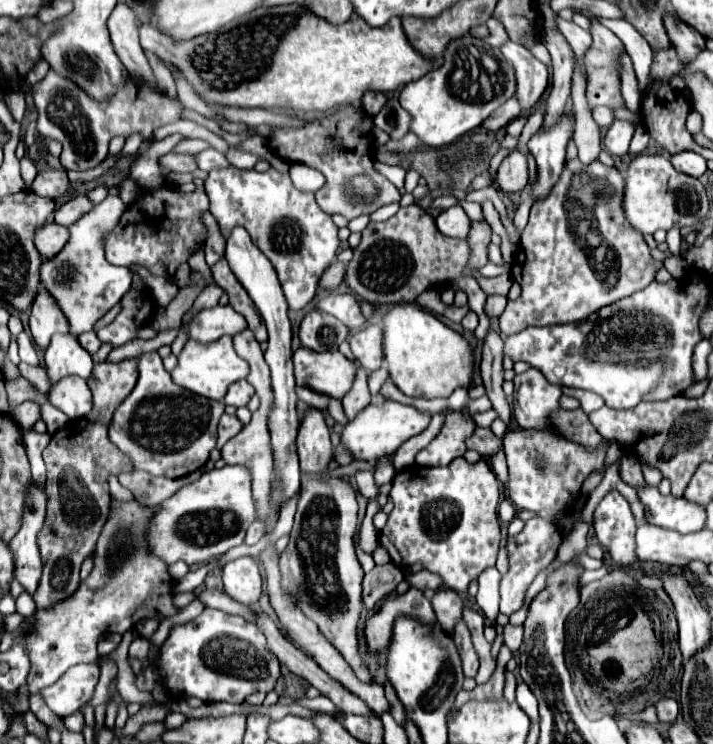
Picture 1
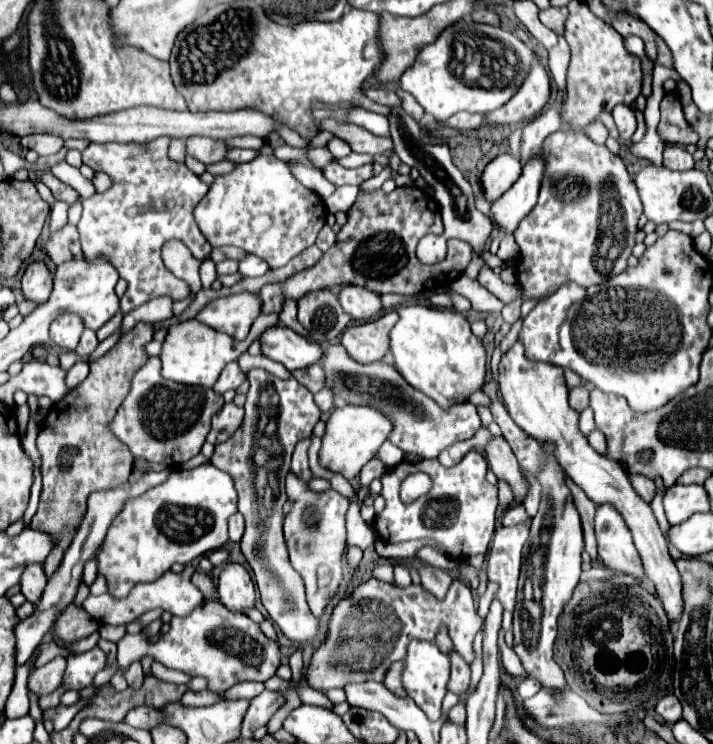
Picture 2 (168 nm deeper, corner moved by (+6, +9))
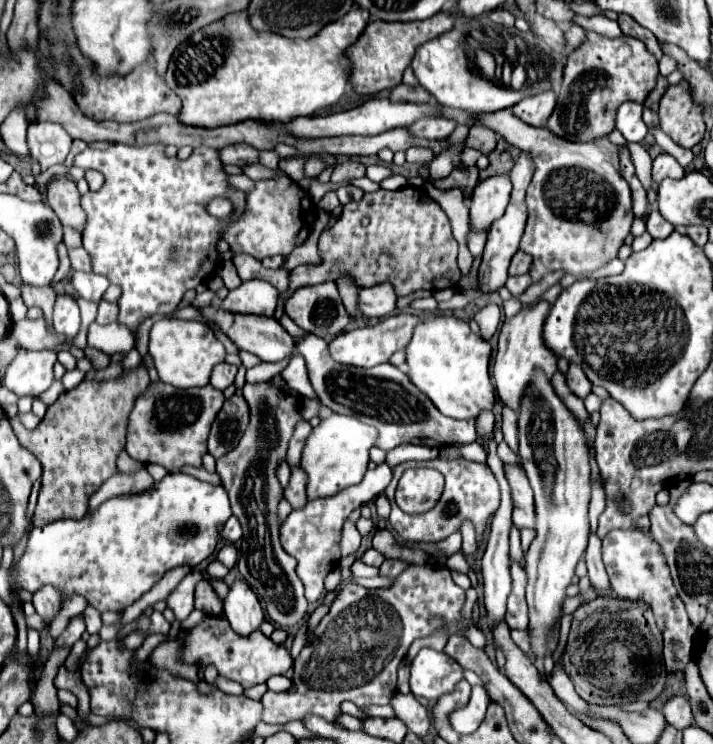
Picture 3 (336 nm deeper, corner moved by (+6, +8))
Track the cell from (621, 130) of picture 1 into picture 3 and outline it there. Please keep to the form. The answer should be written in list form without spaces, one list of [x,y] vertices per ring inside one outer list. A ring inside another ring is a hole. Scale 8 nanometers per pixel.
[[[622,103],[618,107],[618,113],[616,113],[616,129],[624,135],[626,141],[642,141],[648,133],[644,121],[642,121],[642,109],[644,105],[640,103]]]

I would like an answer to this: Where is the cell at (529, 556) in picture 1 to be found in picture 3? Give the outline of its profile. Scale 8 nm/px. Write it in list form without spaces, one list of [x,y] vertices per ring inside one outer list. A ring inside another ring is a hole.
[[[510,559],[510,577],[512,577],[512,591],[508,597],[508,611],[506,611],[506,625],[510,629],[524,629],[528,627],[528,607],[524,603],[524,571],[520,563]]]

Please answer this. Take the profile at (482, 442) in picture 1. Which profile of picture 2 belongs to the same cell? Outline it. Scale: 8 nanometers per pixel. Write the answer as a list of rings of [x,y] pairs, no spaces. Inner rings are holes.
[[[502,436],[494,438],[486,446],[486,460],[488,460],[492,472],[496,474],[496,478],[504,480],[512,488],[514,504],[522,504],[530,492],[530,484],[522,476],[520,466],[516,462],[516,456]]]

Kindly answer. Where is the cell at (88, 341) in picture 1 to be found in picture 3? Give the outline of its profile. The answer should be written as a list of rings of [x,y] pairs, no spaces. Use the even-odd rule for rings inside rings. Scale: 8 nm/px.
[[[90,345],[84,347],[84,355],[92,361],[92,365],[94,365],[96,369],[104,369],[104,367],[110,363],[110,355],[106,355],[106,353],[102,353],[100,349],[94,349],[94,347],[90,347]]]

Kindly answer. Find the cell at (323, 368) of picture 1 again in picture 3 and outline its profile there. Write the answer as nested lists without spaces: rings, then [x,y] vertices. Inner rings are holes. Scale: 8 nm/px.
[[[224,311],[204,313],[222,327],[238,349],[254,353],[266,363],[276,363],[296,353],[294,339],[274,317],[228,315]]]

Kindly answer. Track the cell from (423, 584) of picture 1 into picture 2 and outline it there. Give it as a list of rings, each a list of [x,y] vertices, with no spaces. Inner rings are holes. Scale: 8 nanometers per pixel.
[[[396,564],[396,566],[394,566],[394,586],[406,588],[406,586],[410,586],[410,584],[412,584],[412,580],[410,580],[410,572],[408,572],[404,566]]]

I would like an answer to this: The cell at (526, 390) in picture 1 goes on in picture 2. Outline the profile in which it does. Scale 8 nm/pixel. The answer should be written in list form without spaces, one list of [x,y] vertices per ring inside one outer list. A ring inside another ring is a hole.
[[[516,340],[512,348],[502,356],[498,364],[498,386],[502,402],[512,416],[512,420],[528,432],[532,438],[536,438],[540,444],[554,444],[556,458],[566,470],[566,474],[576,482],[586,496],[594,504],[612,504],[624,518],[626,526],[632,532],[636,550],[642,558],[646,576],[652,580],[658,598],[664,604],[664,610],[668,618],[672,618],[674,630],[678,628],[678,620],[682,614],[682,582],[680,574],[676,570],[676,564],[672,556],[668,554],[666,538],[662,536],[658,522],[654,518],[652,508],[632,490],[632,484],[628,482],[628,474],[620,464],[614,460],[602,458],[586,440],[586,436],[578,430],[578,412],[570,408],[568,404],[568,388],[564,382],[564,374],[560,366],[548,366],[546,362],[532,362],[524,354],[524,346]]]

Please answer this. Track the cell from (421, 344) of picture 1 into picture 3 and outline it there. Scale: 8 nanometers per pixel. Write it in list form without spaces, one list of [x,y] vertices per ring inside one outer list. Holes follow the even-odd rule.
[[[454,315],[420,317],[420,323],[414,327],[412,339],[406,345],[408,377],[446,417],[478,417],[480,411],[492,409],[496,395],[488,373],[490,353],[490,343],[474,335],[466,321]]]

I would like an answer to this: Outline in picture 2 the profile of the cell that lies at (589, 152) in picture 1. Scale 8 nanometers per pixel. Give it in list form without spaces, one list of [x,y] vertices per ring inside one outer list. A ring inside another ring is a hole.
[[[600,120],[588,124],[588,128],[582,128],[582,132],[584,132],[588,138],[592,138],[596,144],[604,144],[606,138],[608,138],[608,130],[606,130],[606,126],[604,126]]]

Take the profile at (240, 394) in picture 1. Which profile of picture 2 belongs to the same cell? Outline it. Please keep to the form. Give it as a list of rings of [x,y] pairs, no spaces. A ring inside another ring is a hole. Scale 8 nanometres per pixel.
[[[232,362],[220,372],[220,376],[214,384],[214,390],[218,394],[224,394],[226,390],[236,390],[244,382],[244,378],[246,378],[246,374],[240,370],[240,366],[236,362]]]

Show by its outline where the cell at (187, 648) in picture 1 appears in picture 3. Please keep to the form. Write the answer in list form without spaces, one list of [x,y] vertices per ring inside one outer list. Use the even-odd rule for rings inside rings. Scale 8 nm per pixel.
[[[220,615],[204,617],[198,625],[182,635],[180,659],[186,665],[196,665],[200,671],[204,671],[208,665],[214,665],[222,677],[238,681],[242,687],[266,683],[268,677],[284,675],[292,667],[290,651],[284,645],[272,643],[270,637],[266,637],[262,631],[254,631],[248,637],[242,637],[232,631],[230,623]]]

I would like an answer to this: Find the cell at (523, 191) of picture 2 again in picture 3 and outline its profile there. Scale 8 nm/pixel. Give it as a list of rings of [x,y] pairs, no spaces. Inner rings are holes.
[[[510,203],[506,213],[490,225],[488,243],[480,265],[480,289],[484,293],[496,291],[508,279],[508,265],[518,251],[520,237],[528,219],[526,203]]]

